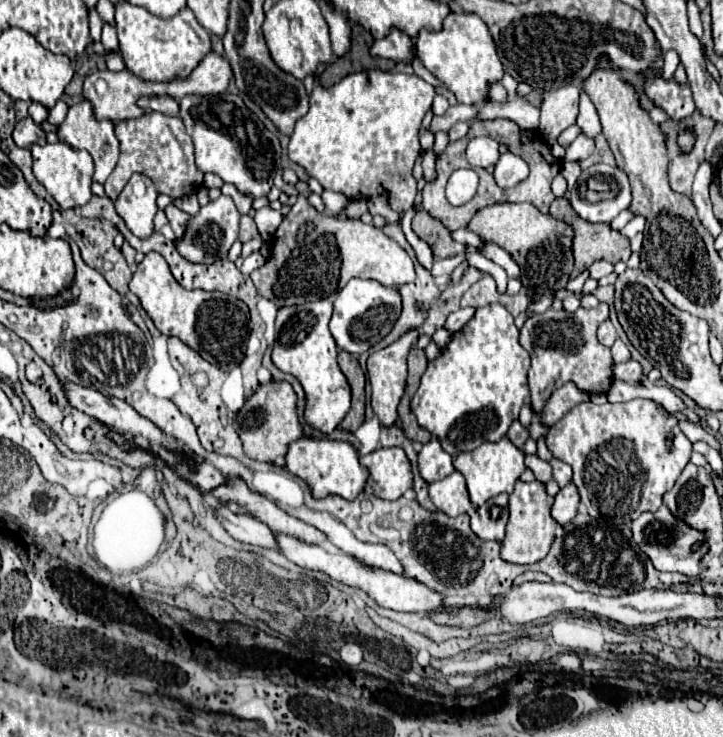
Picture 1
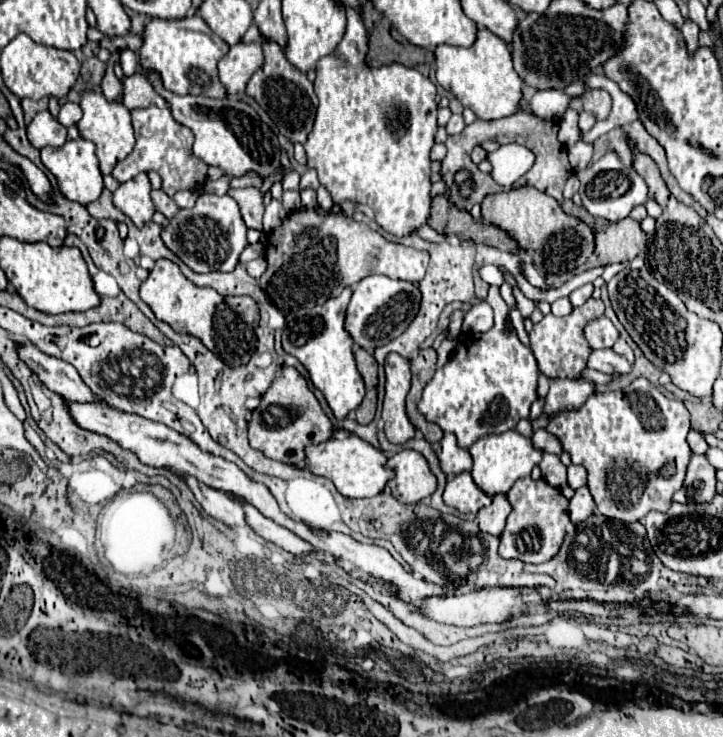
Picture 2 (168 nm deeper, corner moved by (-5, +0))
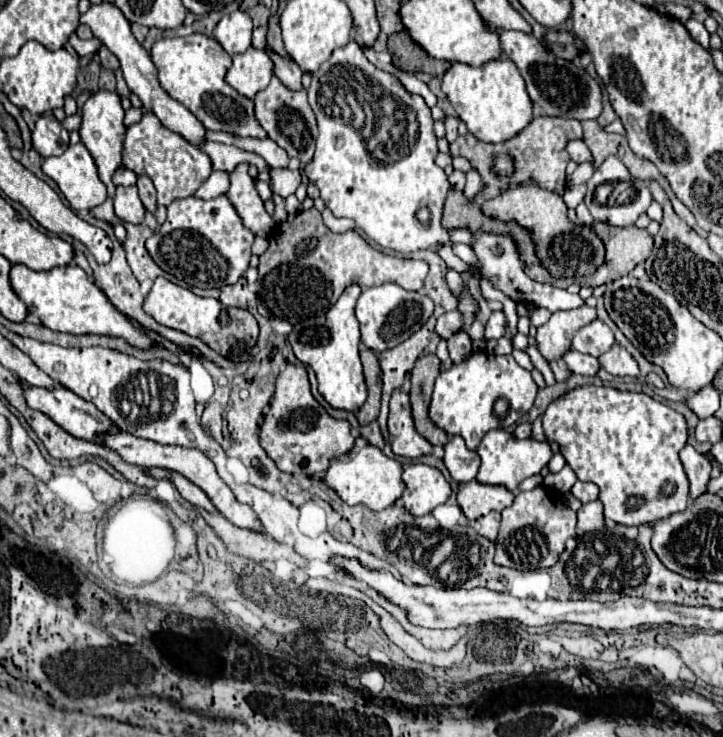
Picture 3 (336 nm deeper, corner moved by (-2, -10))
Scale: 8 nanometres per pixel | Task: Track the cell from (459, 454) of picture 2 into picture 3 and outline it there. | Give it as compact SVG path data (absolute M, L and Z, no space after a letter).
M457 435L445 445L443 463L457 483L467 483L467 481L473 481L477 475L479 455L475 451L469 451L463 439Z

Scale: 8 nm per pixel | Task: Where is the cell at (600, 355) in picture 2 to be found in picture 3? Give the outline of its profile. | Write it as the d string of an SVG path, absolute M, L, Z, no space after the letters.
M567 351L563 361L567 363L567 367L573 371L573 373L579 373L579 375L587 375L587 377L593 377L597 375L597 371L601 369L599 367L599 361L591 355L583 355L583 353L577 353L577 351Z

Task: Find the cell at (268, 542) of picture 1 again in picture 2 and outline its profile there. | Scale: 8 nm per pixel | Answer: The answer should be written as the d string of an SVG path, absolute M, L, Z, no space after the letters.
M184 477L184 481L210 517L220 519L226 525L246 525L242 507L236 501L232 501L224 491L210 489L208 485L200 483L196 477Z

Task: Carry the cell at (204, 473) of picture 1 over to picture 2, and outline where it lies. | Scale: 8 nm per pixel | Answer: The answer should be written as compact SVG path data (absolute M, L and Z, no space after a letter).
M16 343L18 357L32 369L32 373L54 393L68 401L96 401L94 393L84 385L78 371L62 359L42 353L32 343Z

